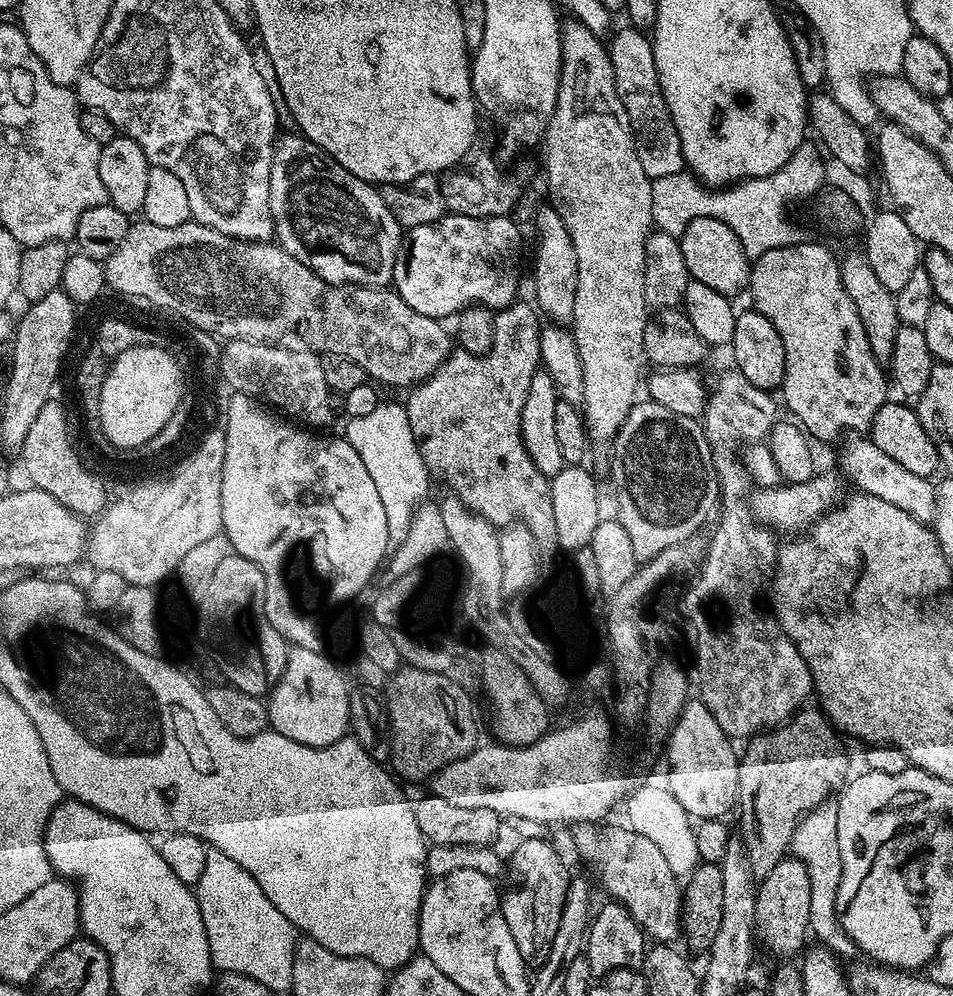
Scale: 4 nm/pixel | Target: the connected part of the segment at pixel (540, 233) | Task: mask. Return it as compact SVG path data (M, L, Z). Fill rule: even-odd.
M551 206L537 210L536 228L536 261L532 264L532 288L536 291L535 307L545 317L548 315L548 320L553 325L571 325L574 318L574 294L578 294L578 254L574 254L574 242L562 218Z

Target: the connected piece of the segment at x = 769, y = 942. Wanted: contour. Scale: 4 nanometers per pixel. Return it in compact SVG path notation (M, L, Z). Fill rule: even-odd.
M786 858L770 870L756 889L755 935L773 952L776 958L792 958L805 947L804 939L810 936L810 874L802 861ZM804 944L804 945L803 945ZM801 947L801 948L800 948ZM800 948L800 949L799 949Z

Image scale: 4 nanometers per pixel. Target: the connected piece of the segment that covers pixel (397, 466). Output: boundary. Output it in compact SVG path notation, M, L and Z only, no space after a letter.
M381 401L381 404L374 408L372 413L365 417L347 419L346 433L344 439L354 447L358 456L362 458L363 465L370 473L370 478L374 481L374 486L378 489L379 498L382 506L385 507L387 522L387 542L391 551L397 550L409 534L410 522L419 504L427 497L428 480L430 473L421 458L420 450L416 444L413 432L410 430L409 416L407 407L403 403Z

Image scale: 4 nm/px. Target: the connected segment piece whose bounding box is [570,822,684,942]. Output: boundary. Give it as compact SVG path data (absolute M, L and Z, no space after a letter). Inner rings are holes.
M596 822L573 824L570 832L572 832L573 846L580 851L582 859L596 867L596 872L600 875L601 884L612 895L609 897L615 903L624 905L624 909L640 923L640 927L644 929L645 933L651 939L653 936L653 941L673 942L672 940L681 939L682 909L684 907L682 884L674 872L670 870L665 855L649 839L644 838L642 834L632 831L628 826L622 826L622 828L600 827L604 826Z

